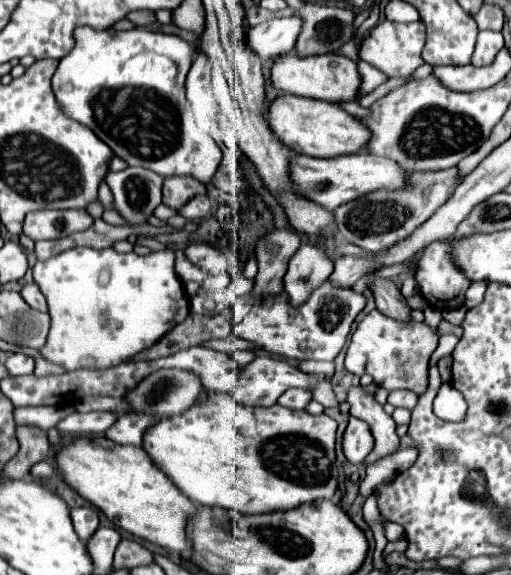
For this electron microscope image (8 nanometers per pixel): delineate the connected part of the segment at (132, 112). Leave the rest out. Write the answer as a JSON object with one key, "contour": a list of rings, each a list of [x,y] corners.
{"contour":[[[138,26],[129,31],[91,31],[89,27],[81,27],[75,31],[75,41],[73,51],[59,61],[53,75],[53,93],[61,111],[95,131],[111,147],[115,157],[131,167],[145,167],[161,177],[191,175],[201,183],[209,183],[221,163],[221,149],[191,121],[191,105],[185,97],[183,79],[183,69],[193,65],[195,45],[179,35],[155,33]]]}

